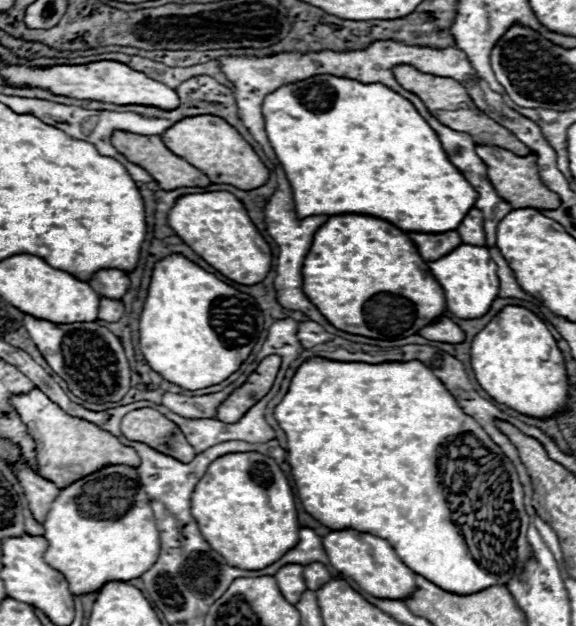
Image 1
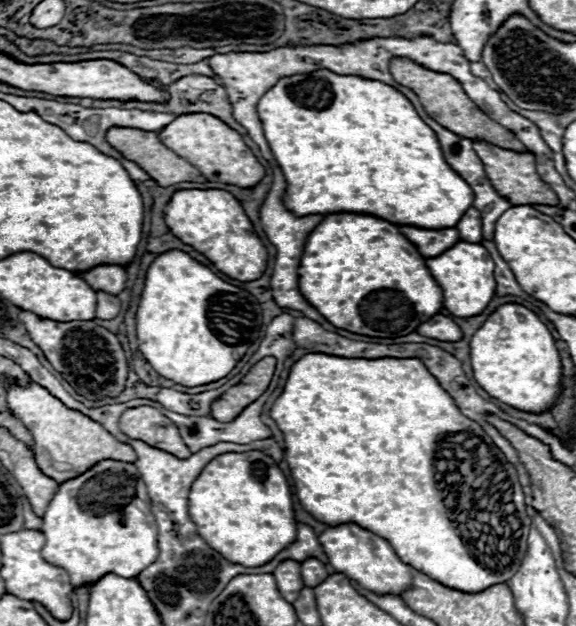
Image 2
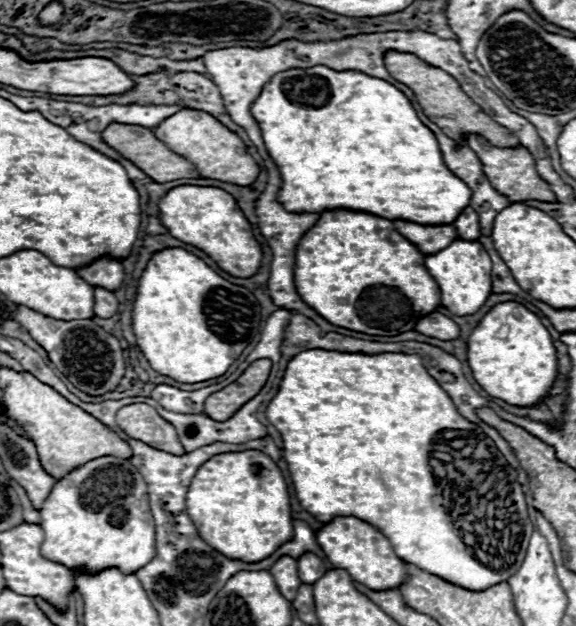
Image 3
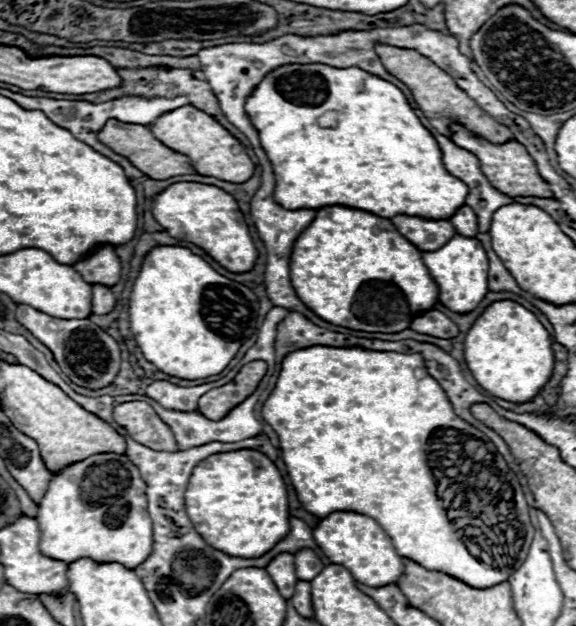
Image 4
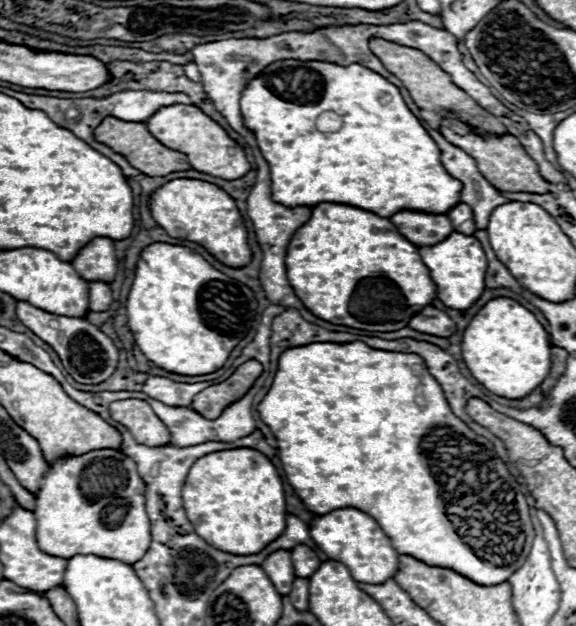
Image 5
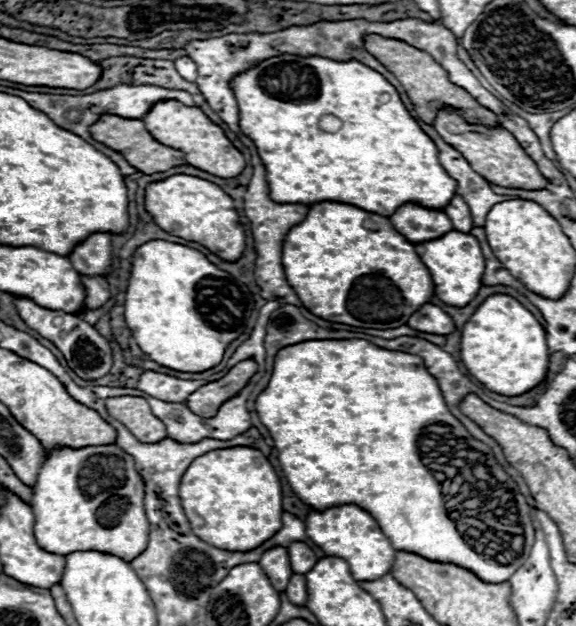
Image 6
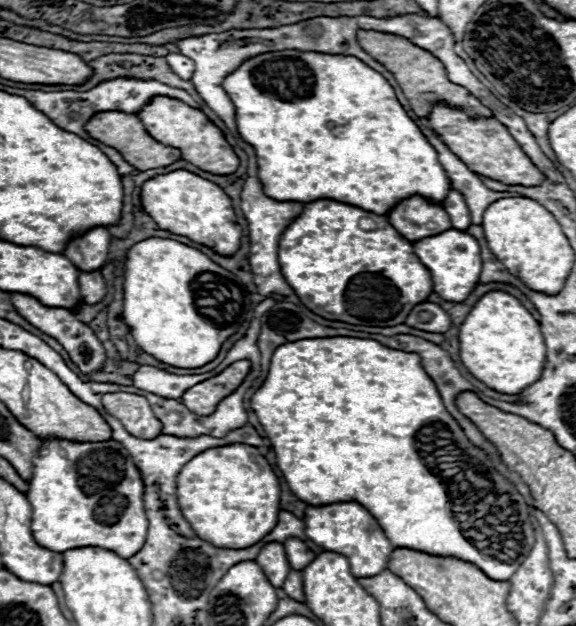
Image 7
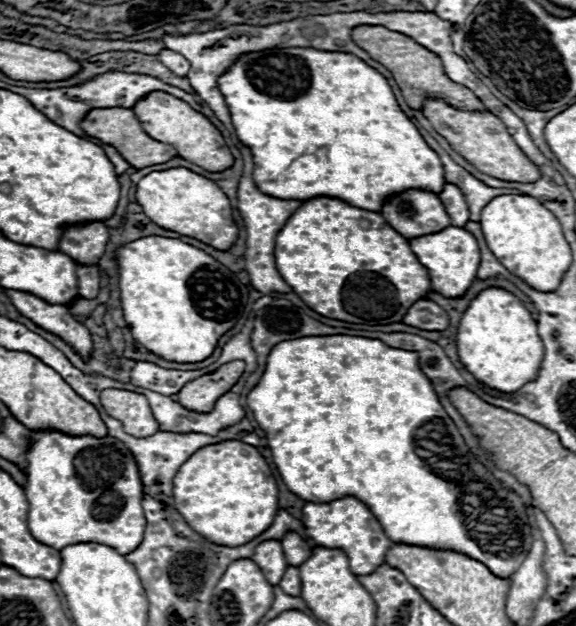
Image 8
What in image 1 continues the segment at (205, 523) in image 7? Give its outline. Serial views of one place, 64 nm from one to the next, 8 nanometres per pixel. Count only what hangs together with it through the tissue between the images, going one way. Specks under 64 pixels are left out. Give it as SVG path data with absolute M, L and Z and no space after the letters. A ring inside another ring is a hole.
M236 452L214 460L192 494L192 514L206 542L230 566L242 570L262 570L298 542L294 492L280 466L260 452Z

